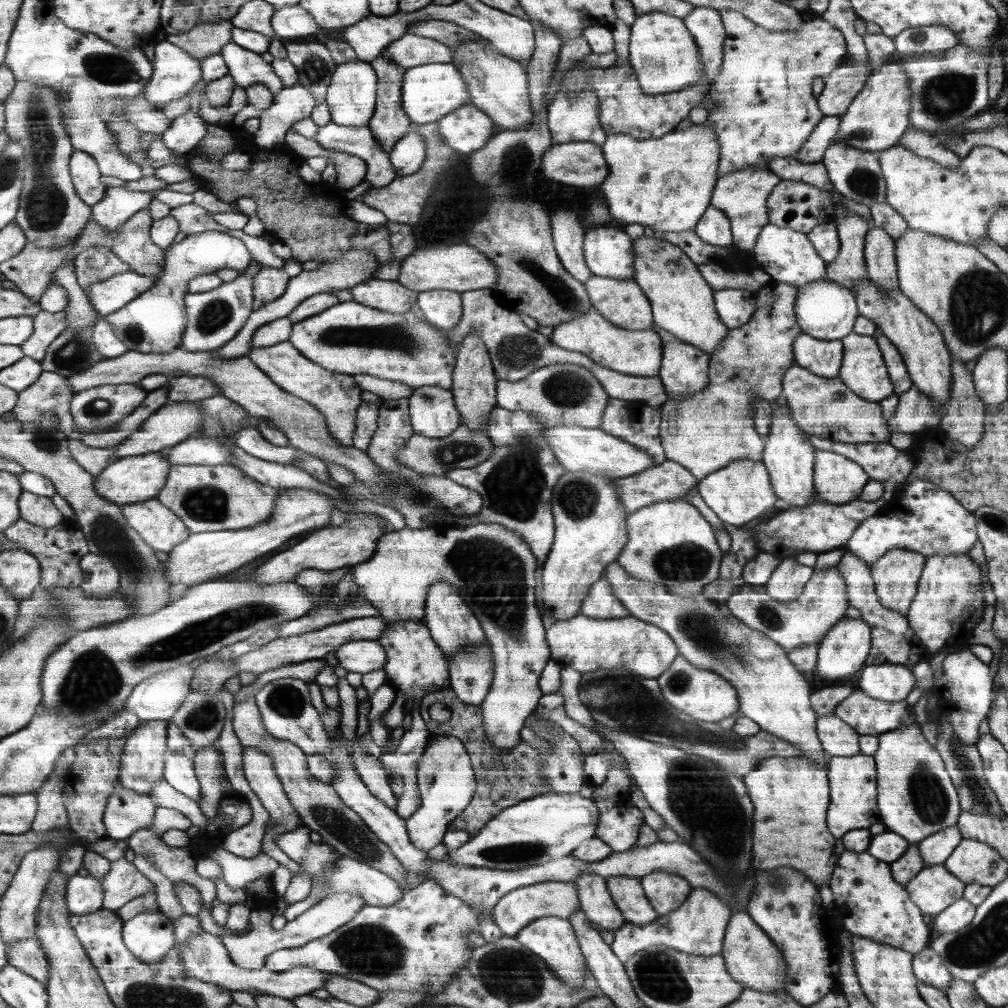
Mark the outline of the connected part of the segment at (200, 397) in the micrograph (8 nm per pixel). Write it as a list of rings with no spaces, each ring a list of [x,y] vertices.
[[[172,376],[168,385],[171,386],[171,403],[204,401],[223,394],[223,390],[205,376]]]

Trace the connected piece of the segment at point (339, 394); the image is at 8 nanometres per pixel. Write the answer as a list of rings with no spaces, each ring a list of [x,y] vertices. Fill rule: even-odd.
[[[289,342],[276,344],[274,347],[254,348],[248,354],[250,360],[265,372],[270,380],[277,383],[286,392],[301,397],[318,409],[325,419],[331,435],[347,447],[353,446],[353,432],[356,430],[357,410],[360,405],[360,388],[355,375],[332,372],[322,368],[316,361],[310,360]]]

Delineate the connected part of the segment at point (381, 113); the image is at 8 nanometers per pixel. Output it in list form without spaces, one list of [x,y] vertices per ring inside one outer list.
[[[380,53],[369,63],[377,74],[377,102],[372,122],[367,125],[387,153],[412,128],[403,108],[403,79],[406,68],[396,66]]]

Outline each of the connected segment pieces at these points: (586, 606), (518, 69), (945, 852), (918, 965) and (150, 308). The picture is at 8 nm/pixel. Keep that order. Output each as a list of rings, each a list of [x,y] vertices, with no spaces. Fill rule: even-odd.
[[[600,578],[589,590],[589,594],[581,604],[581,614],[598,619],[624,618],[630,611],[613,595],[612,584]]]
[[[463,42],[452,50],[454,58],[450,63],[466,80],[472,105],[493,117],[500,129],[506,131],[520,130],[533,124],[535,114],[530,100],[529,77],[519,61],[503,55],[490,44],[482,46],[475,42]]]
[[[954,826],[921,840],[919,849],[926,866],[942,865],[962,839],[957,826]]]
[[[929,946],[913,956],[913,973],[919,982],[942,990],[954,979],[943,965],[942,959]]]
[[[222,231],[187,235],[183,241],[171,247],[167,258],[165,273],[154,289],[122,308],[122,311],[107,317],[107,320],[113,322],[118,338],[130,346],[130,351],[164,354],[182,348],[190,324],[186,305],[190,284],[198,276],[215,274],[225,267],[244,272],[253,260],[242,239]]]

